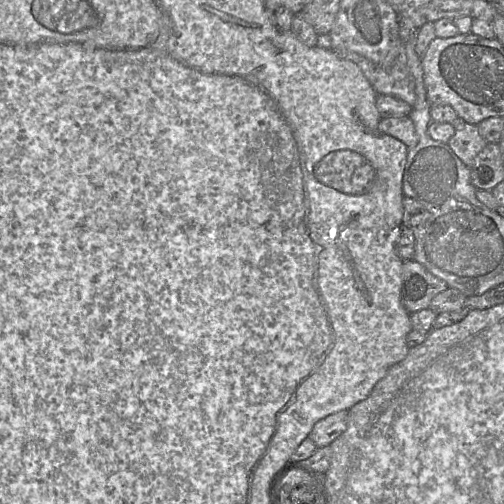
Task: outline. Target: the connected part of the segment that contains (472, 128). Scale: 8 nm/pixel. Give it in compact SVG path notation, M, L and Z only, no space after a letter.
M459 122L455 133L447 145L455 155L469 168L487 142L481 137L477 125Z

